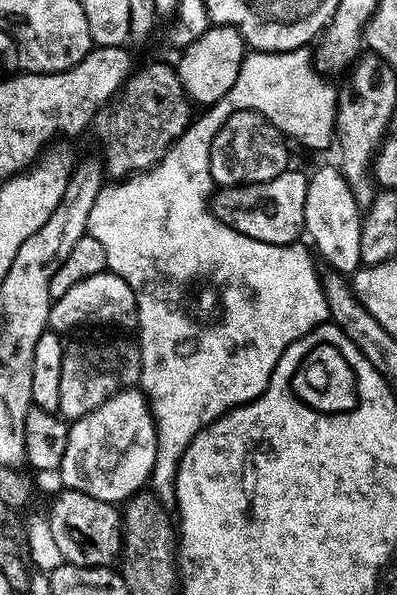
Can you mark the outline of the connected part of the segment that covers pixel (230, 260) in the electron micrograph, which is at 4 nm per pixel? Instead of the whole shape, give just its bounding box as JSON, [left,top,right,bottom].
[87,119,329,502]

